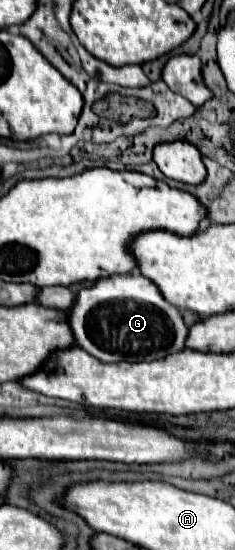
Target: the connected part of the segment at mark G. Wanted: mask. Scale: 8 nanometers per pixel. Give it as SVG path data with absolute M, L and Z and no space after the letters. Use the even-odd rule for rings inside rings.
M138 272L126 274L126 276L116 274L116 278L102 278L102 280L96 280L90 288L80 288L72 310L68 310L68 326L72 330L74 342L102 362L120 362L120 360L152 362L184 350L184 340L188 334L188 326L184 324L180 310L170 306L162 298L158 288Z

